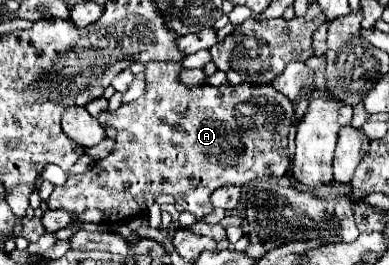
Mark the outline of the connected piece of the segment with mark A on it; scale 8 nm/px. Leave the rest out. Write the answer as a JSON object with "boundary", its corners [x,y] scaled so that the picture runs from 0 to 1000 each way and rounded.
{"boundary":[[[383,234],[373,257],[373,302],[383,309],[378,347],[357,377],[316,392],[301,415],[265,415],[249,438],[260,475],[301,491],[296,558],[275,596],[249,604],[224,649],[183,657],[162,702],[147,702],[126,740],[131,792],[162,785],[203,838],[306,845],[378,800],[398,762],[398,740],[440,732],[470,792],[491,800],[501,823],[522,823],[548,800],[537,755],[548,717],[584,694],[630,702],[676,664],[722,672],[743,649],[748,604],[738,574],[738,506],[743,475],[758,468],[758,415],[738,362],[712,355],[702,325],[656,317],[517,317],[481,332],[455,294],[460,264],[465,242]]]}

